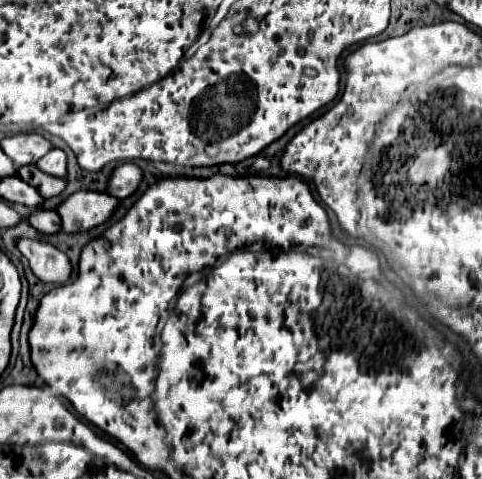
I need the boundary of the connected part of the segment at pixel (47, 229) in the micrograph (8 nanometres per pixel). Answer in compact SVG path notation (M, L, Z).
M35 209L31 215L29 215L29 223L45 233L45 235L51 235L51 233L57 233L61 229L61 219L55 211L47 211L47 209Z

